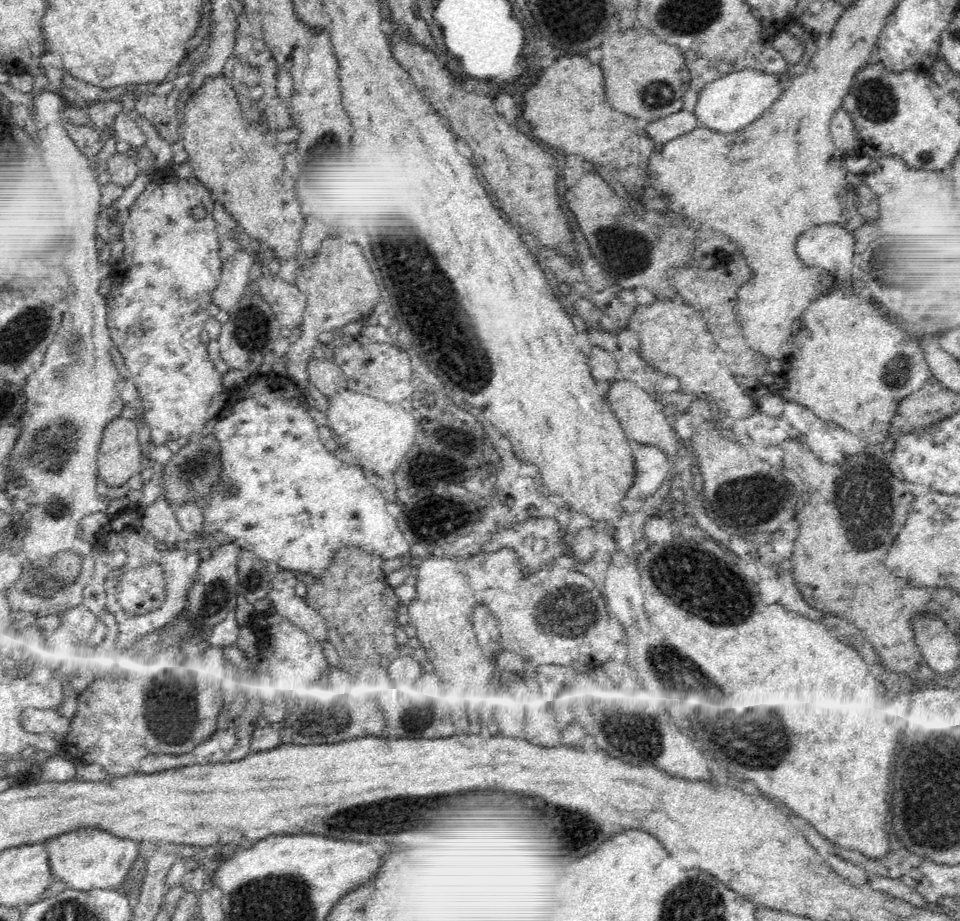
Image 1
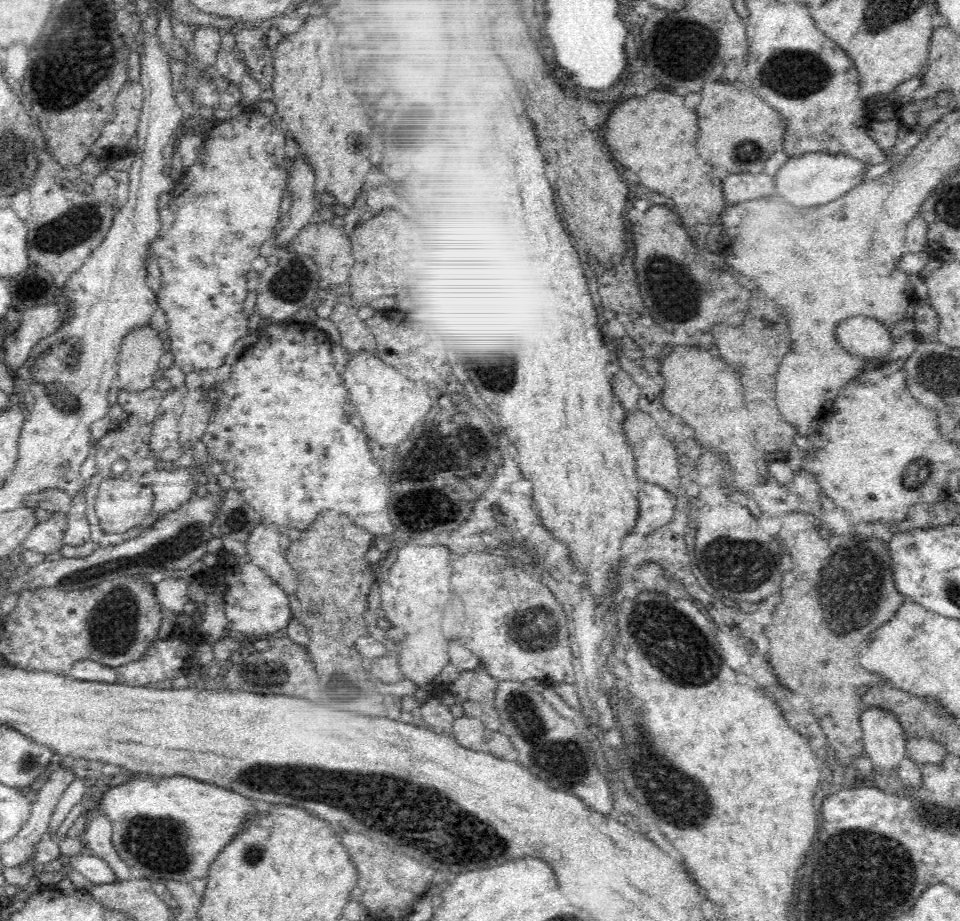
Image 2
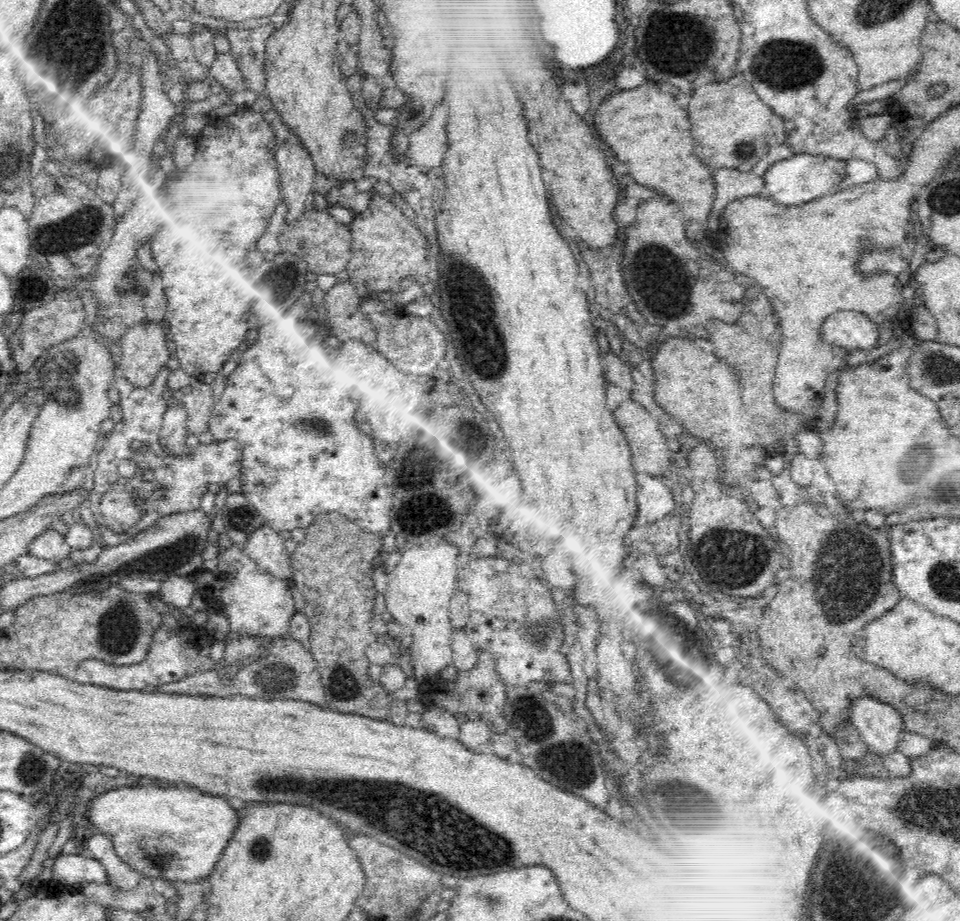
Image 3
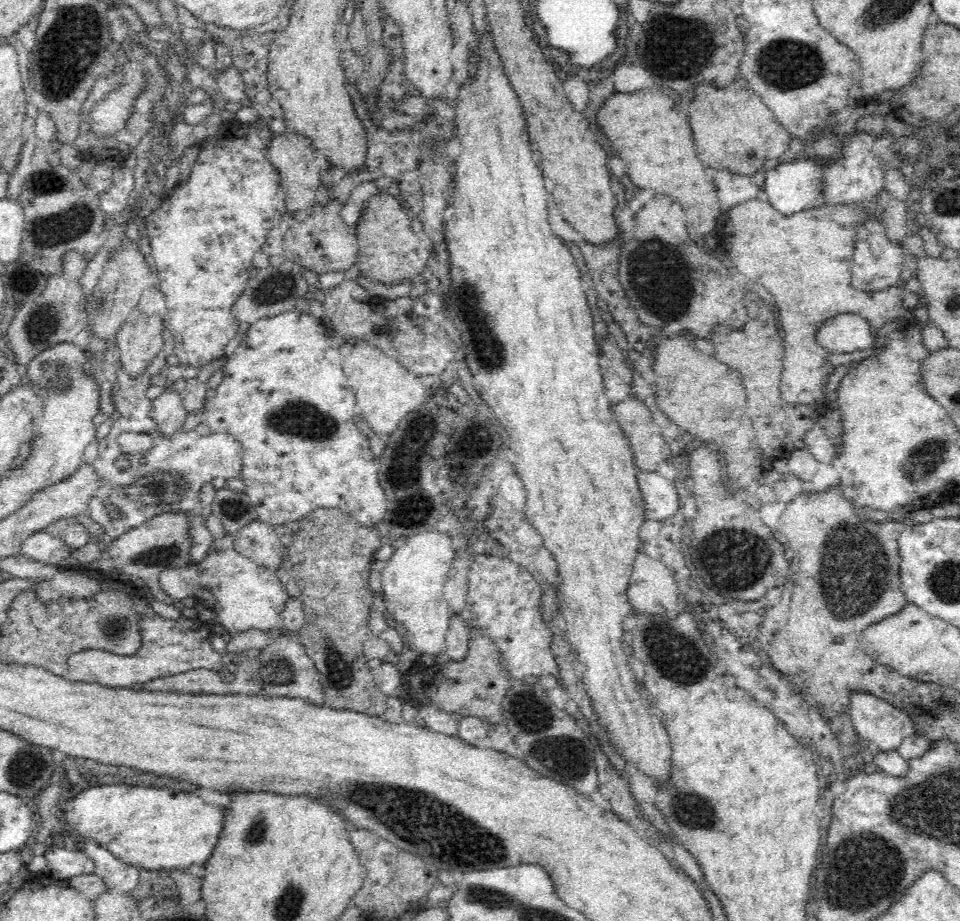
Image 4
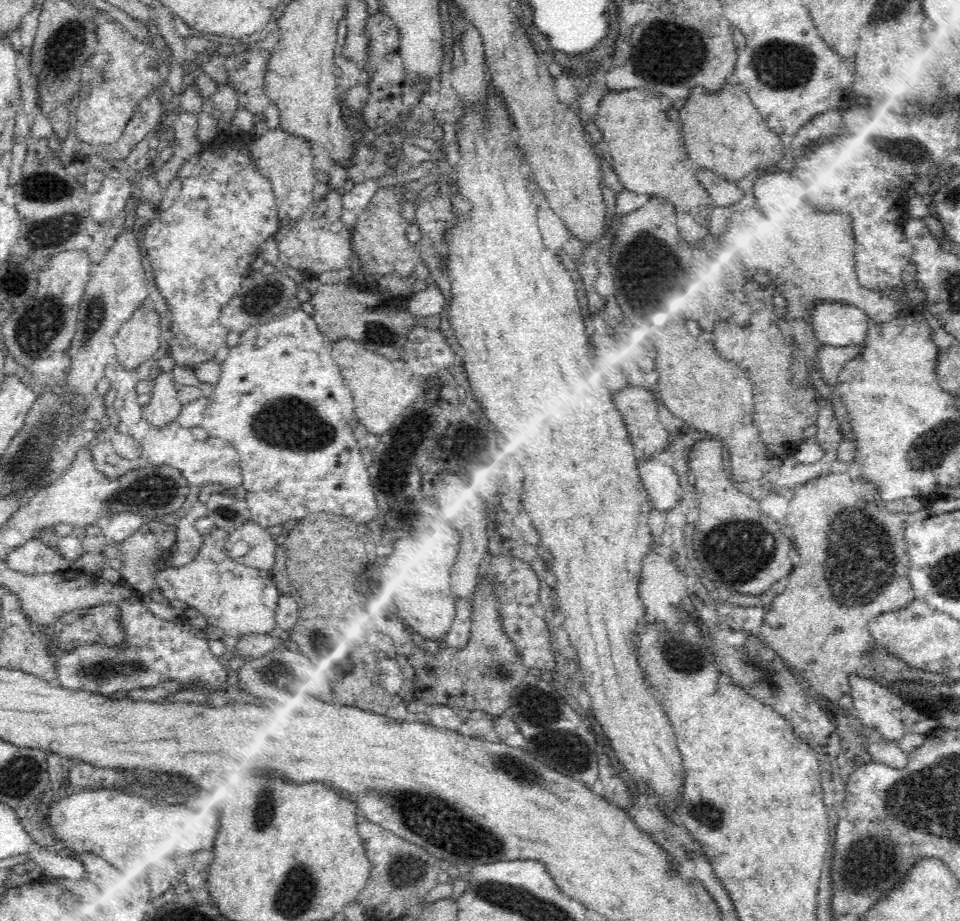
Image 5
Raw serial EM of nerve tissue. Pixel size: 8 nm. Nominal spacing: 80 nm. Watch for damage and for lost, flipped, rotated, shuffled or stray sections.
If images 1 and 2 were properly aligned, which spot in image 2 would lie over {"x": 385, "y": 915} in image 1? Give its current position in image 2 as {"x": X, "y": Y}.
{"x": 271, "y": 876}

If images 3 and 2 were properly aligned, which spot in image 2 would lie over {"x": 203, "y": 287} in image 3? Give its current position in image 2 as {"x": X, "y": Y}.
{"x": 198, "y": 284}

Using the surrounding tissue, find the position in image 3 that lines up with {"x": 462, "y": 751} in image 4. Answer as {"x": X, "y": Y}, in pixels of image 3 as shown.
{"x": 467, "y": 755}

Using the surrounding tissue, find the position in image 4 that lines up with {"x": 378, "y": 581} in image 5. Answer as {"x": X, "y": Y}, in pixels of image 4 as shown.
{"x": 380, "y": 573}

